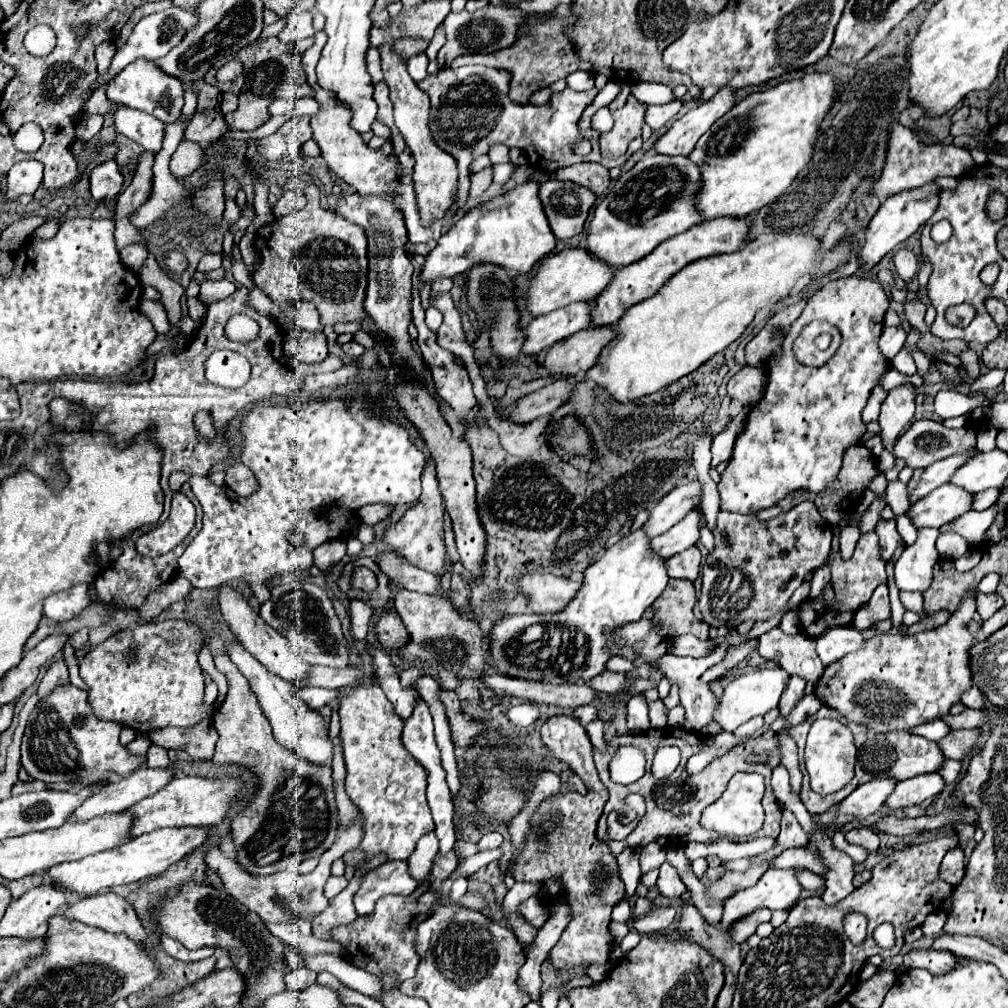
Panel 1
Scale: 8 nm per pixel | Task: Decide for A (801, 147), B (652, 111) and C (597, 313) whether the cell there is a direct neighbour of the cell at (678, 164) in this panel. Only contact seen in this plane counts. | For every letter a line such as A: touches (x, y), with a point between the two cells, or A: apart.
A: touches (699, 187)
B: apart
C: touches (658, 245)

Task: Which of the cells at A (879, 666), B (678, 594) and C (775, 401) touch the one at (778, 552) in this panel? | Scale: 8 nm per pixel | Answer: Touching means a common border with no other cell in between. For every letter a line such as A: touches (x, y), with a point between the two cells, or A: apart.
A: apart
B: touches (702, 620)
C: touches (738, 512)

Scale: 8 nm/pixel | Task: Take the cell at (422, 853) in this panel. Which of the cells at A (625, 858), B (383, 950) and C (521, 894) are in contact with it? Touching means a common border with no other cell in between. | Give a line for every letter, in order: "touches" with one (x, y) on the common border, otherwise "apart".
A: apart
B: touches (430, 868)
C: apart

